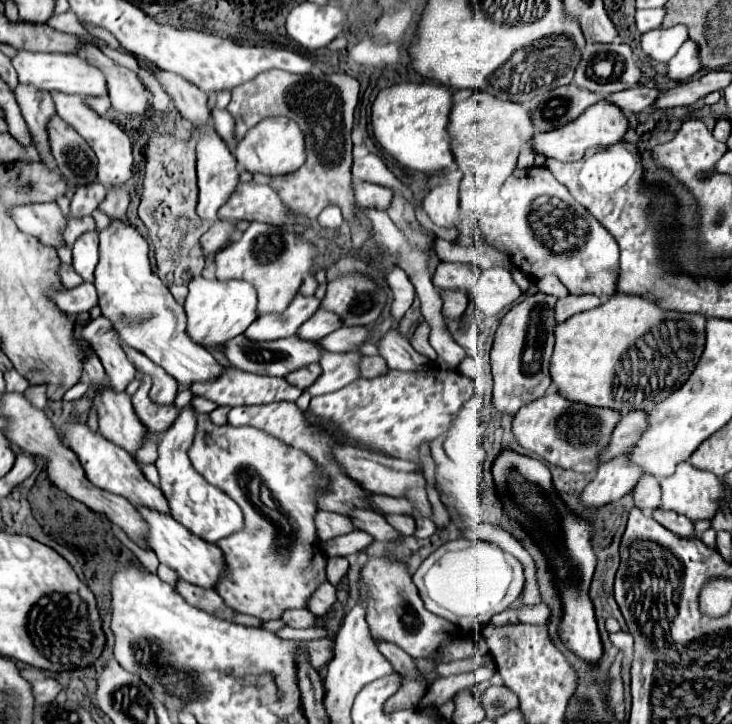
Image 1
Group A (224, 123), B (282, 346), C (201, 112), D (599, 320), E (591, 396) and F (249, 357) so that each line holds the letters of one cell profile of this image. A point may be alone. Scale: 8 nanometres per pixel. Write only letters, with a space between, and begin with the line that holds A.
A
B F
C
D E

